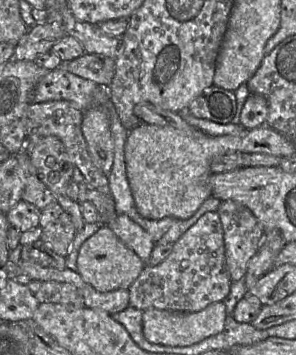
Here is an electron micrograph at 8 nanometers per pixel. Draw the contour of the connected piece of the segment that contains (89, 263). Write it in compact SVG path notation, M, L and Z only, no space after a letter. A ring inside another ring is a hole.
M107 226L99 229L81 245L77 257L77 269L82 279L100 292L128 289L136 280L145 263L128 248Z

